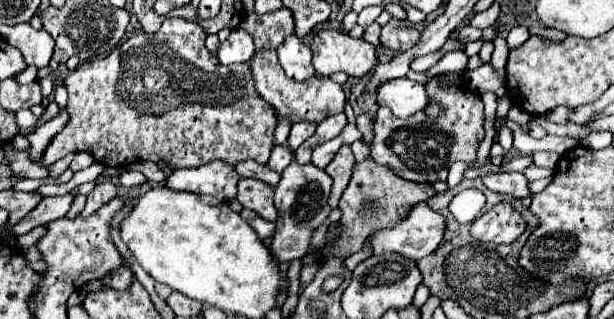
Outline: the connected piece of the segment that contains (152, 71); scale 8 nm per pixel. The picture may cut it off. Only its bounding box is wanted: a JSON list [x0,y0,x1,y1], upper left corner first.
[42,18,278,170]

